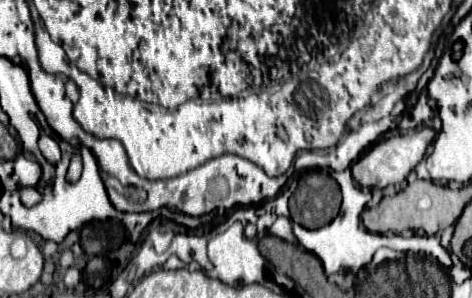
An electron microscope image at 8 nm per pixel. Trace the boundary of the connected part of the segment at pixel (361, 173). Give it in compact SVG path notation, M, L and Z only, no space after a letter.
M423 126L419 132L415 134L401 134L401 136L391 136L385 138L381 142L377 142L373 148L369 148L351 168L353 178L361 184L361 186L369 186L369 188L387 188L387 186L397 186L401 184L409 172L415 170L415 166L425 158L429 144L435 140L437 130L433 126Z

